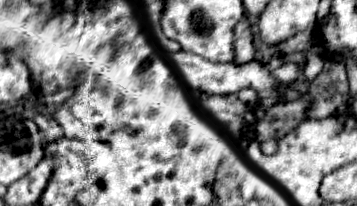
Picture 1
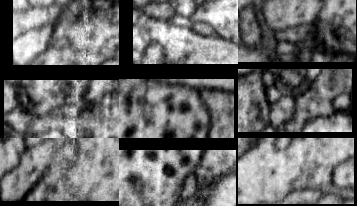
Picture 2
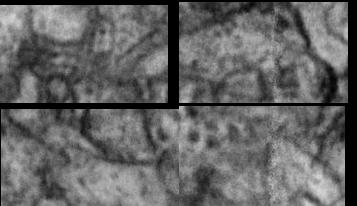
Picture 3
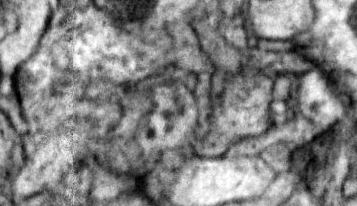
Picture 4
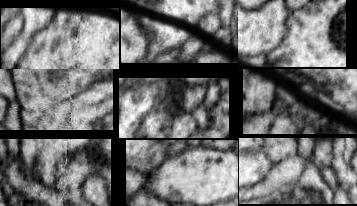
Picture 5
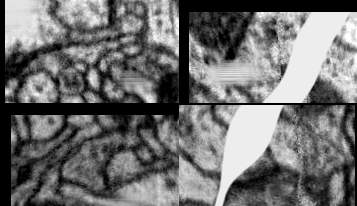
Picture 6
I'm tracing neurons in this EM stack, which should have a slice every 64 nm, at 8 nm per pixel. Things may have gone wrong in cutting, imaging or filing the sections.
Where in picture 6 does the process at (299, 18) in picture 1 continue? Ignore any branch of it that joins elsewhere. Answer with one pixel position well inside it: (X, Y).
(89, 9)

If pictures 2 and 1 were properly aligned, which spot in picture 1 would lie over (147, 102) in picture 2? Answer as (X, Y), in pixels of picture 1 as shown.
(156, 82)

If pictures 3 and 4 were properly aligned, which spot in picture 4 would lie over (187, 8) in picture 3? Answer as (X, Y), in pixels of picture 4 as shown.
(160, 7)

